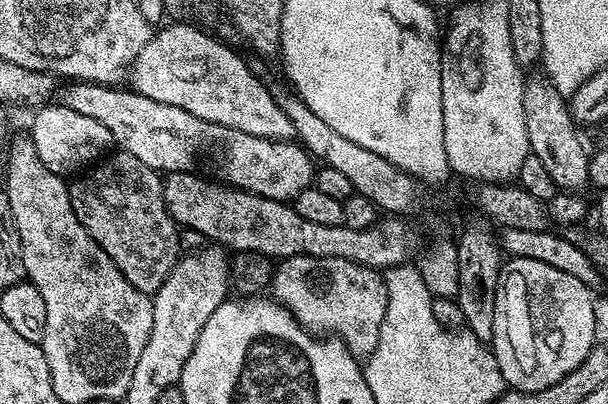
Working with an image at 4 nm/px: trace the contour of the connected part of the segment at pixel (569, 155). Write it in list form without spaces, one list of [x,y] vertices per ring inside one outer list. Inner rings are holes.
[[[530,77],[523,92],[523,116],[527,124],[529,149],[547,167],[547,173],[551,180],[555,180],[558,191],[581,192],[589,182],[590,151],[585,151],[585,142],[569,112],[568,101],[553,87],[548,77],[540,77]]]

